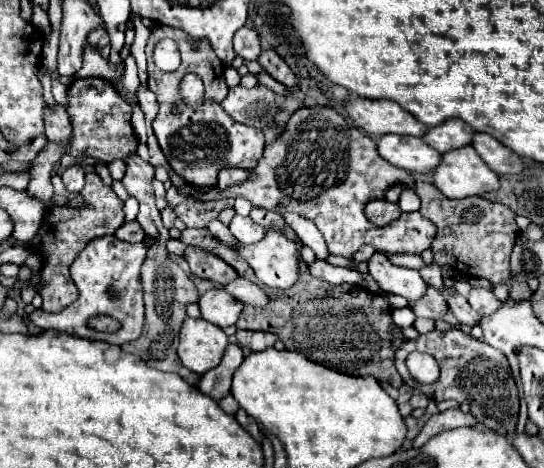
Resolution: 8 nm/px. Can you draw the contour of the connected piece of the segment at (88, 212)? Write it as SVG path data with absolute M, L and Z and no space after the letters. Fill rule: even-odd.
M95 172L87 174L85 180L87 182L85 182L85 188L81 194L89 206L81 208L81 210L55 208L53 214L49 214L47 220L41 224L35 240L31 244L25 244L25 246L31 246L33 250L37 250L45 258L43 268L41 268L41 276L45 282L41 286L41 298L43 298L41 308L47 312L59 312L59 310L67 308L71 302L75 302L77 286L73 284L73 280L69 276L69 266L77 258L79 250L83 250L83 246L91 238L113 234L123 224L123 202L117 198L117 194L109 186L105 186ZM105 210L109 210L109 212L105 212Z

